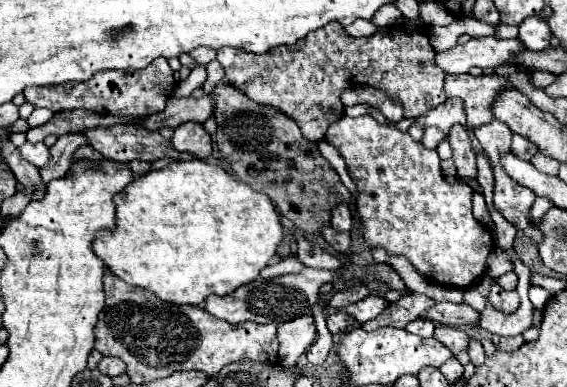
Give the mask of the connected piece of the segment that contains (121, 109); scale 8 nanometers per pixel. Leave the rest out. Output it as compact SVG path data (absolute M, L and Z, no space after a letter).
M157 58L145 70L103 70L97 72L87 82L67 82L61 86L29 86L23 90L25 98L33 106L49 108L51 112L85 108L97 114L117 114L117 116L149 116L165 108L167 98L175 88L173 70L165 58Z

